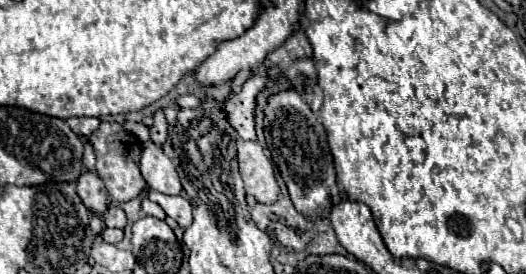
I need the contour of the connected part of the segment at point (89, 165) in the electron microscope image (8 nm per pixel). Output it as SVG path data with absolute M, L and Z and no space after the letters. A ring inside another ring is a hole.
M84 136L84 158L82 158L82 164L84 164L84 168L88 170L88 172L96 172L96 168L94 168L94 162L96 162L96 158L94 158L94 150L92 150L92 146L90 146L90 142L88 142L88 136Z

